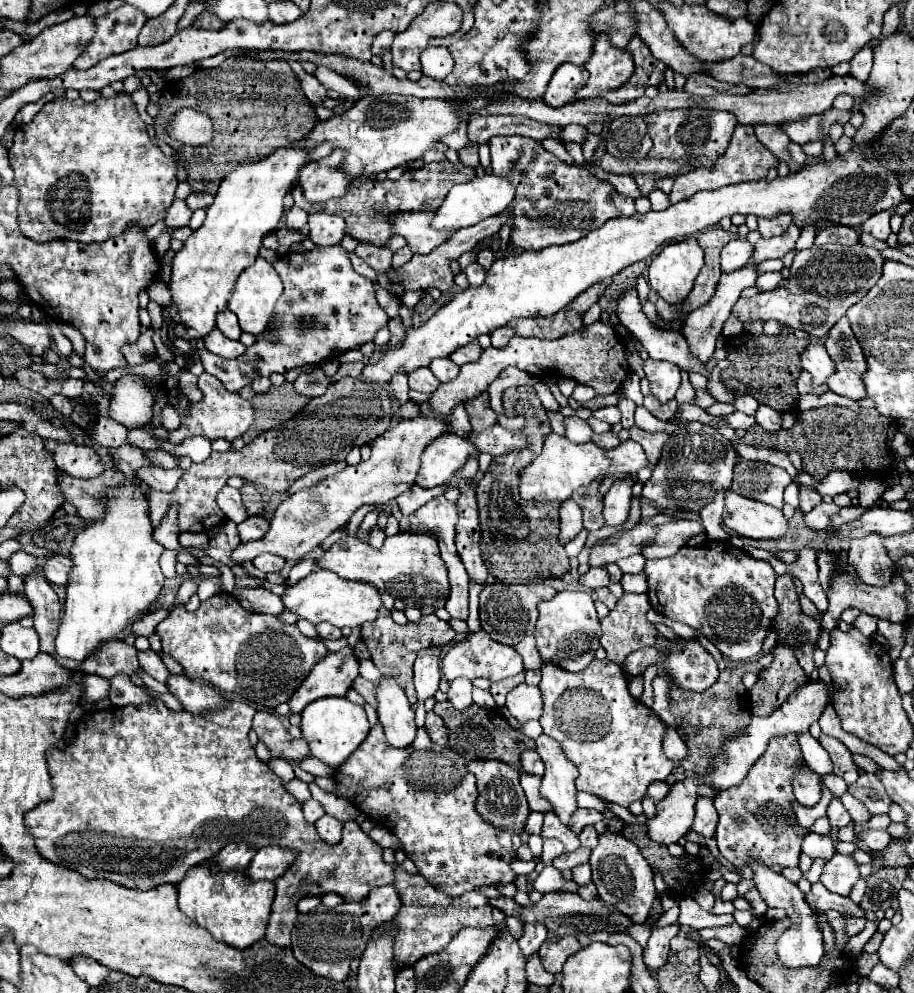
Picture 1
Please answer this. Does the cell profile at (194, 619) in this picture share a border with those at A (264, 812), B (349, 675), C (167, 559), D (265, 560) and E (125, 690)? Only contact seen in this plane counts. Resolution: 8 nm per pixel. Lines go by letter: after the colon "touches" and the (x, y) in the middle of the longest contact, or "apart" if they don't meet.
A: touches (248, 702)
B: touches (307, 675)
C: apart
D: apart
E: apart

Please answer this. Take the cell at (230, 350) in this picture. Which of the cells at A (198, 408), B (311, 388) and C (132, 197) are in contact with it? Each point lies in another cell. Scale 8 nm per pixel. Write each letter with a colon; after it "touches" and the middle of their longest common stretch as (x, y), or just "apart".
A: apart
B: apart
C: apart

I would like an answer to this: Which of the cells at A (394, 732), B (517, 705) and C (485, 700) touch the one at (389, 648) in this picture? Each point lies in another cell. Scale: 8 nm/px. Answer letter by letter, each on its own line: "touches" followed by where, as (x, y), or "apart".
A: touches (401, 686)
B: apart
C: apart

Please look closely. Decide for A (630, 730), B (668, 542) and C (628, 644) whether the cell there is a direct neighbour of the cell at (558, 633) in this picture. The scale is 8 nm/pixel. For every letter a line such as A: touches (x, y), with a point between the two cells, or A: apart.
A: touches (566, 668)
B: apart
C: touches (600, 632)

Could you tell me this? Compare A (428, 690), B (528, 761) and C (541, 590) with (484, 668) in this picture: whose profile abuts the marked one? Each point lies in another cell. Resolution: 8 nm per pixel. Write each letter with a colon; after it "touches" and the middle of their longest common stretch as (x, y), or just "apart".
A: touches (440, 668)
B: apart
C: touches (495, 639)

